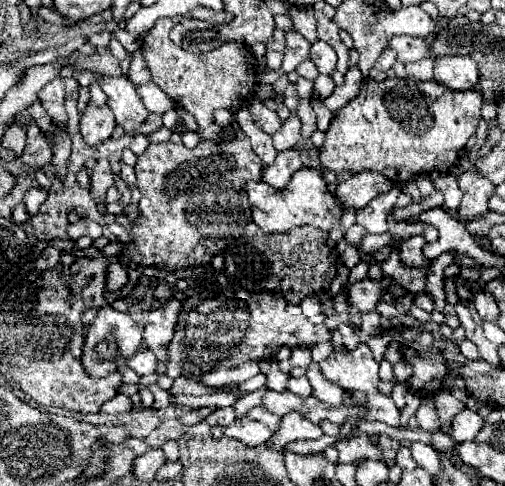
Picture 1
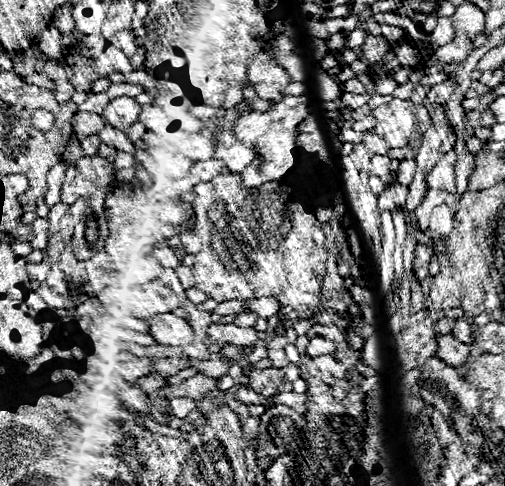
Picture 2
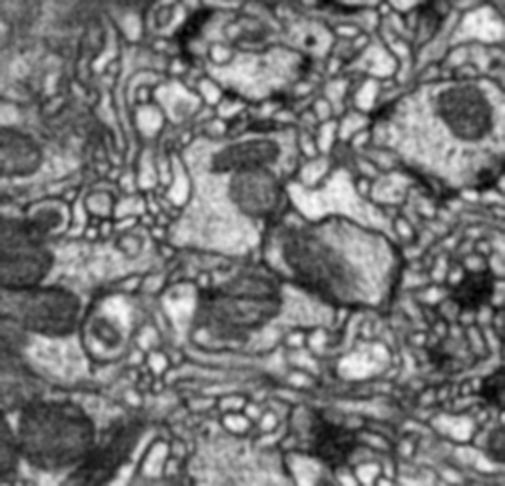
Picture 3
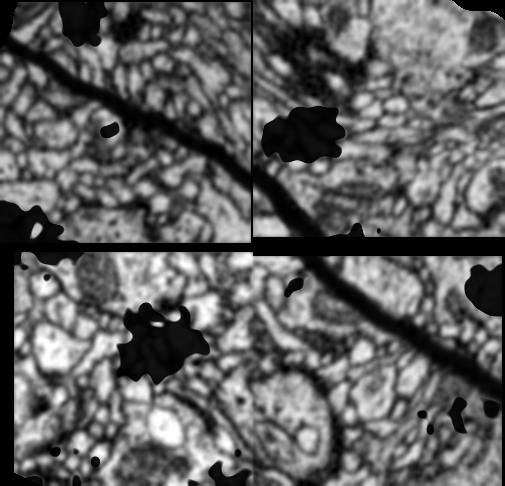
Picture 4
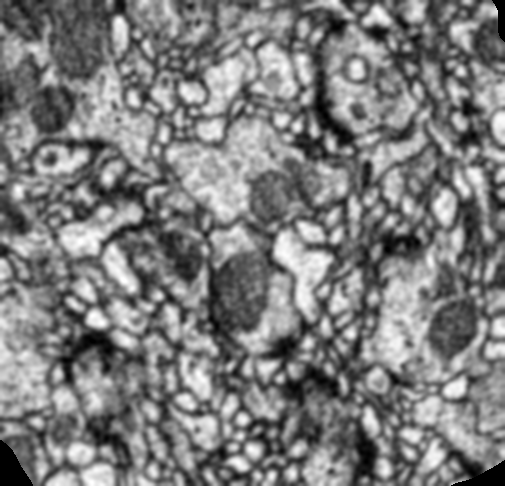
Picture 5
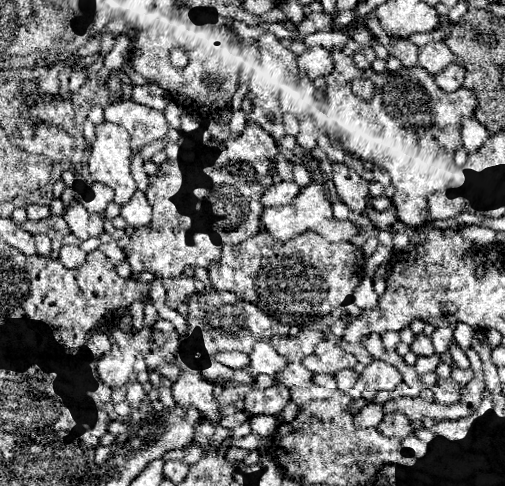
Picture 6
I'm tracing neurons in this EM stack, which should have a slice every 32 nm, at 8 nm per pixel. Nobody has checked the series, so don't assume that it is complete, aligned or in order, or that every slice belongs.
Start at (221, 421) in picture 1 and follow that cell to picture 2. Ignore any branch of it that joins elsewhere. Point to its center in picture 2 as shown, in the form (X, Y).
(420, 263)

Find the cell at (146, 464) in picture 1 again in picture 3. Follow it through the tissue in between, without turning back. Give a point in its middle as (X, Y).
(152, 467)

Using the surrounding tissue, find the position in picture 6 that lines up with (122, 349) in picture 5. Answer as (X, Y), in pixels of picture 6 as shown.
(298, 419)

